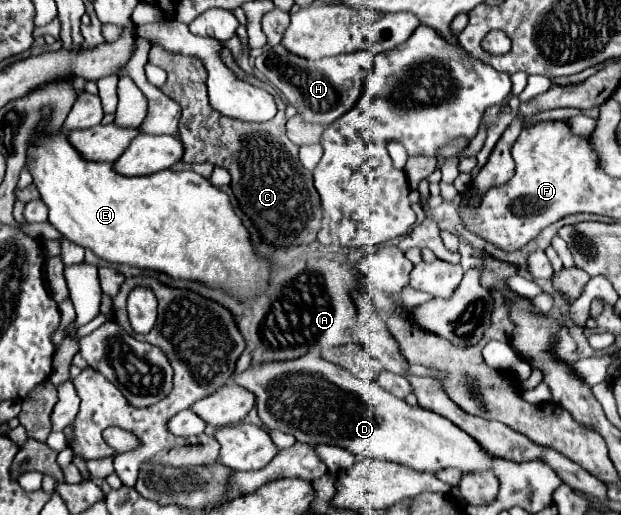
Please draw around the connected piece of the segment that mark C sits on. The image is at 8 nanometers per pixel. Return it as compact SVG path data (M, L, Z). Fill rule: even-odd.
M152 46L150 62L168 72L168 80L160 90L182 108L178 122L178 134L186 148L182 160L186 164L210 162L230 172L232 192L238 198L242 212L260 232L262 242L276 248L314 242L322 220L320 196L314 188L312 174L304 170L298 160L298 146L292 144L286 136L286 104L282 102L280 94L270 86L268 92L274 96L278 106L278 114L272 120L260 124L240 122L228 116L220 116L220 112L208 104L208 72L200 58L186 58L166 52L160 46Z

